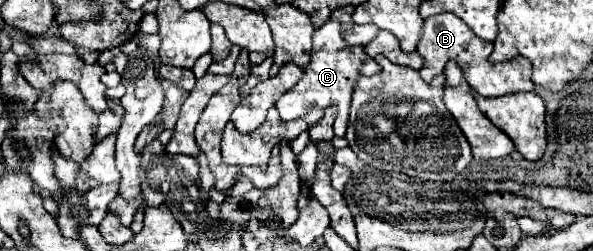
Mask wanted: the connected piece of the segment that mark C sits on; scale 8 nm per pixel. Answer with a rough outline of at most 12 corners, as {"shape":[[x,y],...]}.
{"shape":[[328,20],[314,32],[312,62],[278,100],[280,118],[338,106],[346,134],[358,76],[382,68]]}

